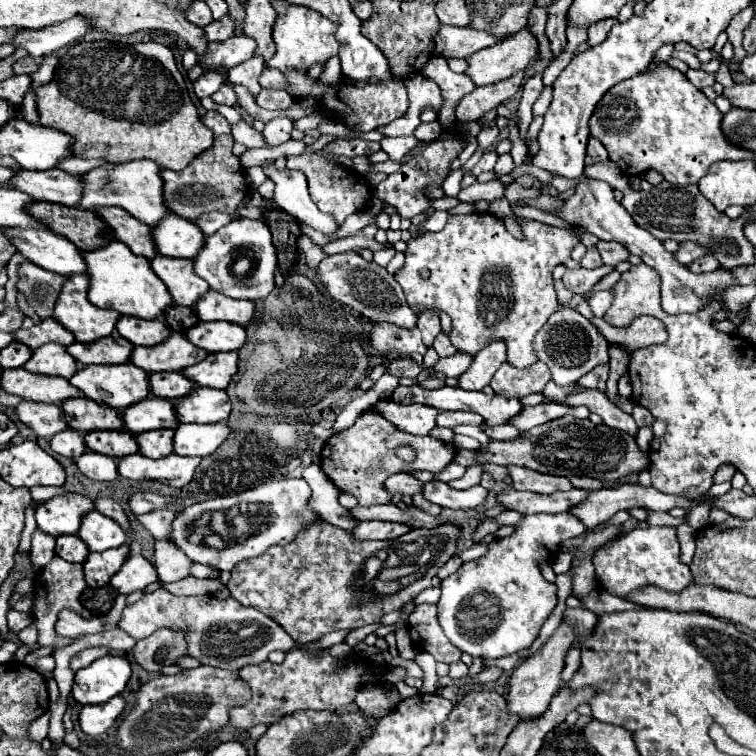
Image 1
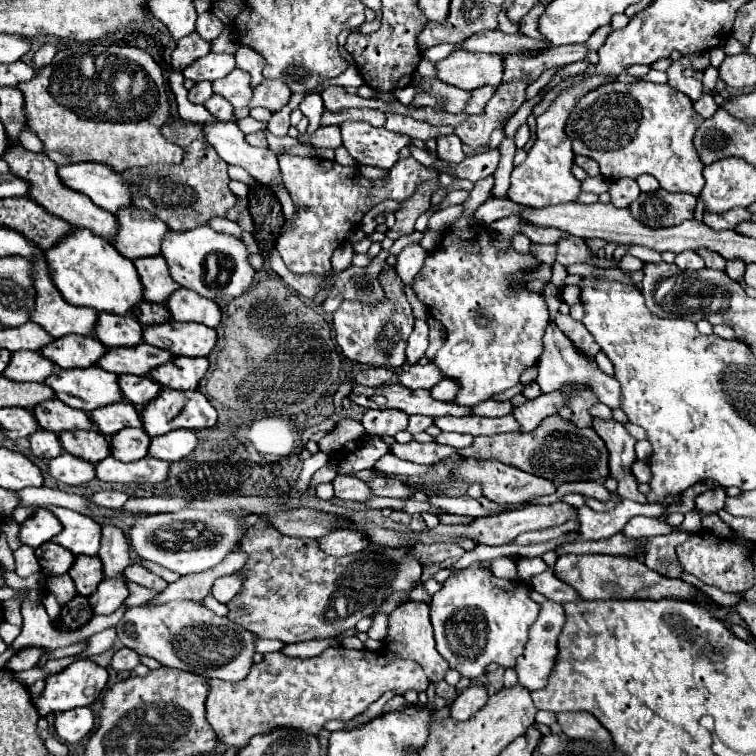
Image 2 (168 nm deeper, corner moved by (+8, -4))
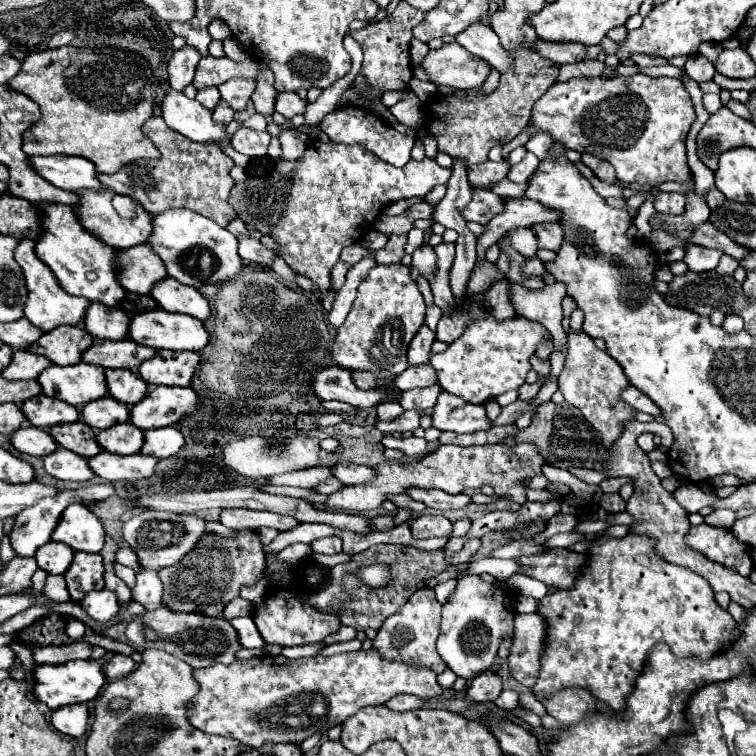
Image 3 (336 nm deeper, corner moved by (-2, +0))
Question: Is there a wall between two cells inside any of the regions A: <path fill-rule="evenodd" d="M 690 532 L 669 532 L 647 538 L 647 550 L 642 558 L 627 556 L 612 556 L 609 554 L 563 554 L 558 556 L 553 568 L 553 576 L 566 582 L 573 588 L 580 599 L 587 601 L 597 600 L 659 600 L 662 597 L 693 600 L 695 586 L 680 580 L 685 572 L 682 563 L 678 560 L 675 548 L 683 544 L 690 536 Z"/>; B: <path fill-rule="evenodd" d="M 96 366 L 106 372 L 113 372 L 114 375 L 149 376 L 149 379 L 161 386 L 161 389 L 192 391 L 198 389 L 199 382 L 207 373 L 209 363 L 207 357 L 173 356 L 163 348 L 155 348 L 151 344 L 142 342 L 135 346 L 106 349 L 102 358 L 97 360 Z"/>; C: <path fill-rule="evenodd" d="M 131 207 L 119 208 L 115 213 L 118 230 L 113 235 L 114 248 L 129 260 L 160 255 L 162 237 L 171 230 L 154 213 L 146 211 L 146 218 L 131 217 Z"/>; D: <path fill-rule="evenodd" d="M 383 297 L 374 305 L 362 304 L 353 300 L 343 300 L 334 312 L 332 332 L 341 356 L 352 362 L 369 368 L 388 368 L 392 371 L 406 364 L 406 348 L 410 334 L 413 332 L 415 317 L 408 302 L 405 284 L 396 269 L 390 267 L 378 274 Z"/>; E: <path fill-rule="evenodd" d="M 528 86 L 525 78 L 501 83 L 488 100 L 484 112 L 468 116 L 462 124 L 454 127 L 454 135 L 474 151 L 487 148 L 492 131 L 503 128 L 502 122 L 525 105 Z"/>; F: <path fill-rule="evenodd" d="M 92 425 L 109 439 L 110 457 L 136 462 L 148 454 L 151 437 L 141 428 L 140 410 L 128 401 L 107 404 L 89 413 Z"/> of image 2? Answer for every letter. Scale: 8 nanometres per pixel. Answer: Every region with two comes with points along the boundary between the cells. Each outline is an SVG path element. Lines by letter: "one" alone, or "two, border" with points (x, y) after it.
A: two, border (642, 558), (651, 569), (658, 573), (679, 579)
B: two, border (173, 356), (164, 363), (156, 365), (148, 373), (149, 375)
C: one
D: one
E: one
F: two, border (140, 427), (122, 427), (108, 438)

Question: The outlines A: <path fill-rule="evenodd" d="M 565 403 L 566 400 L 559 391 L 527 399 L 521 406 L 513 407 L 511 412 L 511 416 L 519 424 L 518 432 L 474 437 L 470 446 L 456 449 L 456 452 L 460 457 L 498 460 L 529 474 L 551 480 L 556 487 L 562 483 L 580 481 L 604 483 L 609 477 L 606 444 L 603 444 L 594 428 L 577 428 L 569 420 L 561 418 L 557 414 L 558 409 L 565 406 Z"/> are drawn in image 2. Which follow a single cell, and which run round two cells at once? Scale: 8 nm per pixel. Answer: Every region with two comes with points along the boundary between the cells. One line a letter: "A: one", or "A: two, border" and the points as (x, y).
A: two, border (556, 414), (548, 415), (531, 431), (518, 431)

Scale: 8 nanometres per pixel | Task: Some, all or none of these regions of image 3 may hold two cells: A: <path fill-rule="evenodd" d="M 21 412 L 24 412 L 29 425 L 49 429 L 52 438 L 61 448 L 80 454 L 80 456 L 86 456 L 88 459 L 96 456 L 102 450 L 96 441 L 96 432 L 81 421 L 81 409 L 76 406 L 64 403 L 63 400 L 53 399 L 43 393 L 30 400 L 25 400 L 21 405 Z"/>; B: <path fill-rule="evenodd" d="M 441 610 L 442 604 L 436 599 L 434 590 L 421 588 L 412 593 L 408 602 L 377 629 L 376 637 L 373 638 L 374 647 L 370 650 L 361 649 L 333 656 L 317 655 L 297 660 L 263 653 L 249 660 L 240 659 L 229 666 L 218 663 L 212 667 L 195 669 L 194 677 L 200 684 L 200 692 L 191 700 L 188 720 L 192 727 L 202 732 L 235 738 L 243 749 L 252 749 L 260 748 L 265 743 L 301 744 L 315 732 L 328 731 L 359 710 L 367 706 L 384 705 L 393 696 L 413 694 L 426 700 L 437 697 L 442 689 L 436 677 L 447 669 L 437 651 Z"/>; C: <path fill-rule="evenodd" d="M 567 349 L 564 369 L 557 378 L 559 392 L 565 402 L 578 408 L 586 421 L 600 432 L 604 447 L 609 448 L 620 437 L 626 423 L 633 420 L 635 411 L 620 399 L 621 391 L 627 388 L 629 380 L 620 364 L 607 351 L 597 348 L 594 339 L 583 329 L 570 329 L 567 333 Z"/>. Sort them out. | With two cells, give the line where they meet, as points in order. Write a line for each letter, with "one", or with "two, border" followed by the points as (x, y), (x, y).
A: two, border (80, 421), (58, 423), (49, 429)
B: two, border (373, 647), (386, 659), (398, 659), (411, 663), (414, 666), (427, 666), (437, 674)
C: one

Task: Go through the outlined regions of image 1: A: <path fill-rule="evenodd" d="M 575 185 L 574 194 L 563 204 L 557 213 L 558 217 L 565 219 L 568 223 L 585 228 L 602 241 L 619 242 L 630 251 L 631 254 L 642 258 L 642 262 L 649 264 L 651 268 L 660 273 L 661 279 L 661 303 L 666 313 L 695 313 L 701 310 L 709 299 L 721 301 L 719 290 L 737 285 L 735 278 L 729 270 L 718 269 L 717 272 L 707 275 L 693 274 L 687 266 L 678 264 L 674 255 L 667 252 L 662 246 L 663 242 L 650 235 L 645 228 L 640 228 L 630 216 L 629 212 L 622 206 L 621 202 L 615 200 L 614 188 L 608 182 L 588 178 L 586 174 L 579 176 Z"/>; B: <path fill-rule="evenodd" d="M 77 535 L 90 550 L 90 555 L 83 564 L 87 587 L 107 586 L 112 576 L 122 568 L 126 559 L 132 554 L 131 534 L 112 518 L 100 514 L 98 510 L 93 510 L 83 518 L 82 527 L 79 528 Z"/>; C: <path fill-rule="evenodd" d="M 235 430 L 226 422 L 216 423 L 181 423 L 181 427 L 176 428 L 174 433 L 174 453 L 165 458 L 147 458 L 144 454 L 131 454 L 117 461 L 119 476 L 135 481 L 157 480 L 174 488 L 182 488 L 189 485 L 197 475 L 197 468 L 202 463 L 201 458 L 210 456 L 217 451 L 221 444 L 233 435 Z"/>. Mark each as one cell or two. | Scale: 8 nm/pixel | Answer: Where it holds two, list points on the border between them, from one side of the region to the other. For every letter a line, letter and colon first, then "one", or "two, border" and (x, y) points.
A: one
B: two, border (129, 543), (127, 542), (118, 547), (112, 547), (103, 551), (90, 552)
C: two, border (174, 453), (188, 456), (201, 457)

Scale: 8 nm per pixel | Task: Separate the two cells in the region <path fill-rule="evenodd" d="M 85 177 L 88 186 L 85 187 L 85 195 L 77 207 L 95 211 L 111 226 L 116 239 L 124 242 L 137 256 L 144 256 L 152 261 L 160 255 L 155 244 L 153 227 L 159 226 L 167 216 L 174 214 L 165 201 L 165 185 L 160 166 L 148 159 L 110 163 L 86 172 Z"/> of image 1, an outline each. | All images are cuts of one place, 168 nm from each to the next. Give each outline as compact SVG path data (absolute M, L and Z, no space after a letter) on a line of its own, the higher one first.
M152 160L110 163L86 172L85 177L88 186L85 187L85 195L77 205L81 210L96 211L109 206L119 206L151 227L159 226L167 216L174 214L165 201L165 185L160 166Z
M119 206L100 208L95 212L107 225L111 226L116 239L124 242L137 256L144 256L152 261L160 255L155 244L153 227L134 218L131 212L126 212L124 208L119 208Z

